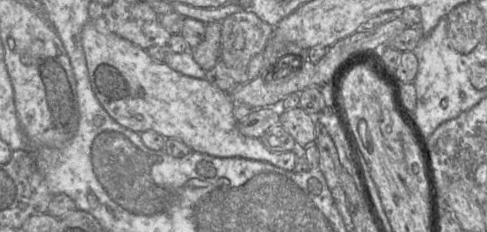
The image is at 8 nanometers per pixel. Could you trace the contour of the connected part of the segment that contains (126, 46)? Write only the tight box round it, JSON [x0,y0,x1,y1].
[82,21,297,170]

